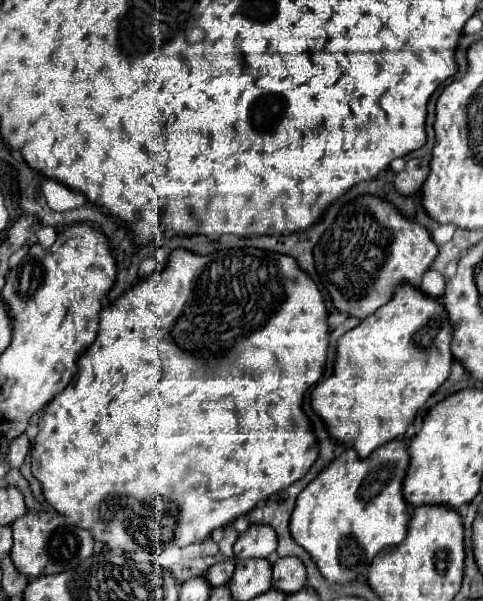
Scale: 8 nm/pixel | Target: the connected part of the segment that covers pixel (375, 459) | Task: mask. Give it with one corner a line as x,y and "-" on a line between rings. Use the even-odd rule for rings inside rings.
394,439
378,447
378,451
374,451
368,459
358,459
354,449
346,449
298,495
296,509
290,517
290,535
300,547
304,547
310,553
320,573
330,583
348,583
364,579
366,567
372,563
376,553
380,553
386,547
398,545
406,537
406,523
410,515
408,505
402,497
402,481
408,467
408,459
410,457
404,439

